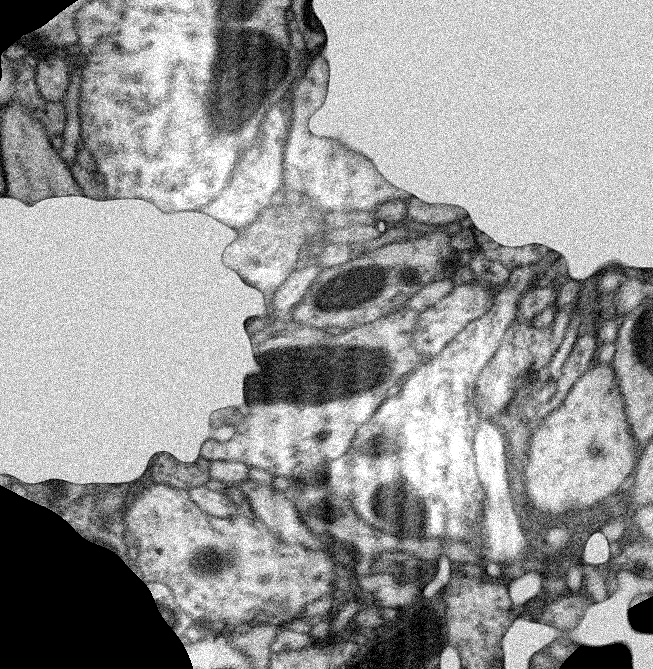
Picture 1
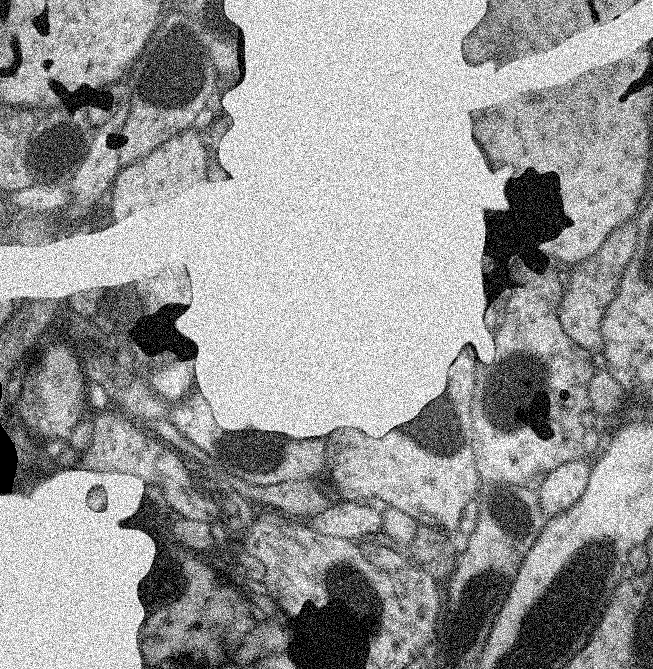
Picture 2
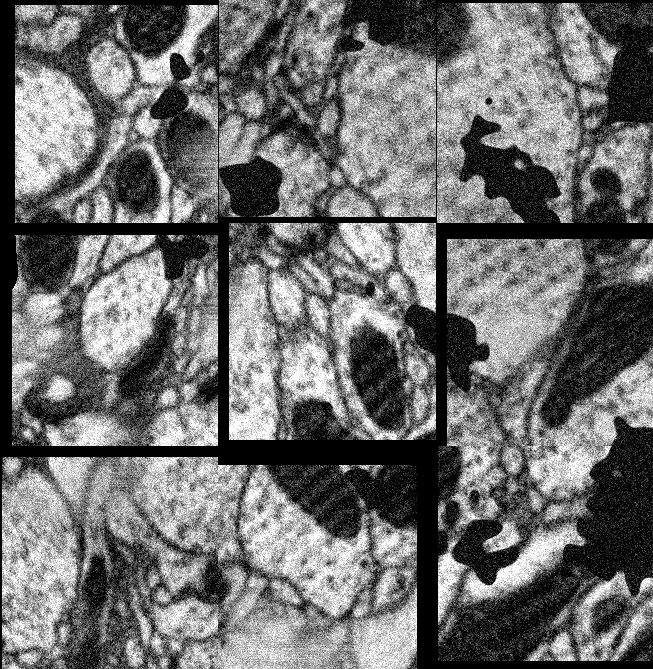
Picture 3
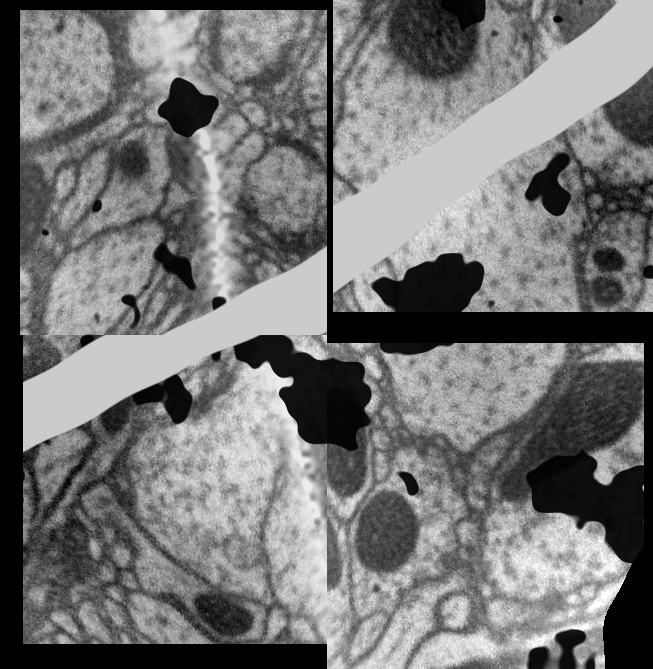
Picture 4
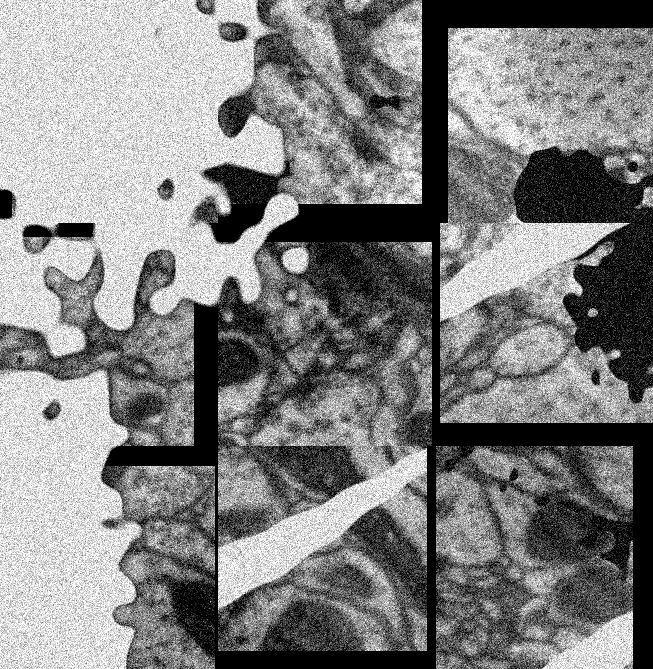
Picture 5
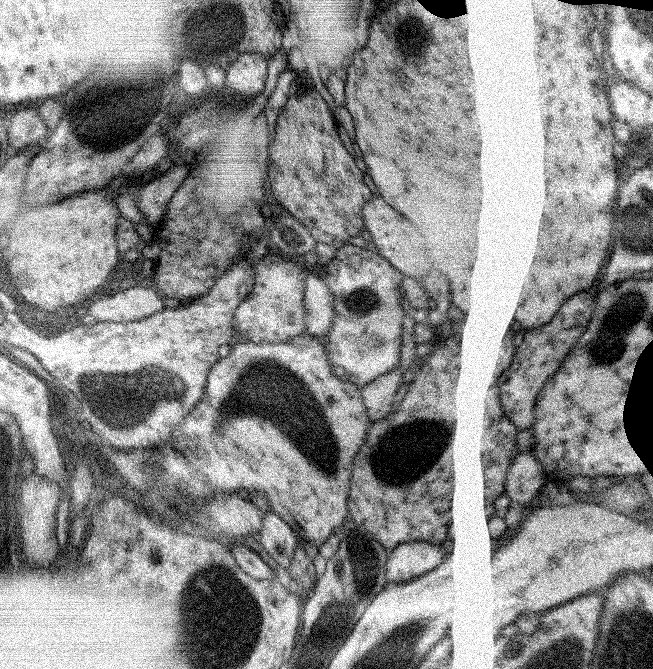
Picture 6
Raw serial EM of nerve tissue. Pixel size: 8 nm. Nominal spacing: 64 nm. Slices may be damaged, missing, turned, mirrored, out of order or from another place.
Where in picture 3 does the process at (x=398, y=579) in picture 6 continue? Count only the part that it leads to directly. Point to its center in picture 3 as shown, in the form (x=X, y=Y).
(x=499, y=540)

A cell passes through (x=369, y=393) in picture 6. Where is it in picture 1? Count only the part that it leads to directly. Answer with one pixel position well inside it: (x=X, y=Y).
(x=286, y=297)

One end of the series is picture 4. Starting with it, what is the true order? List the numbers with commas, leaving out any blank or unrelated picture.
4, 3, 5, 1, 2, 6

